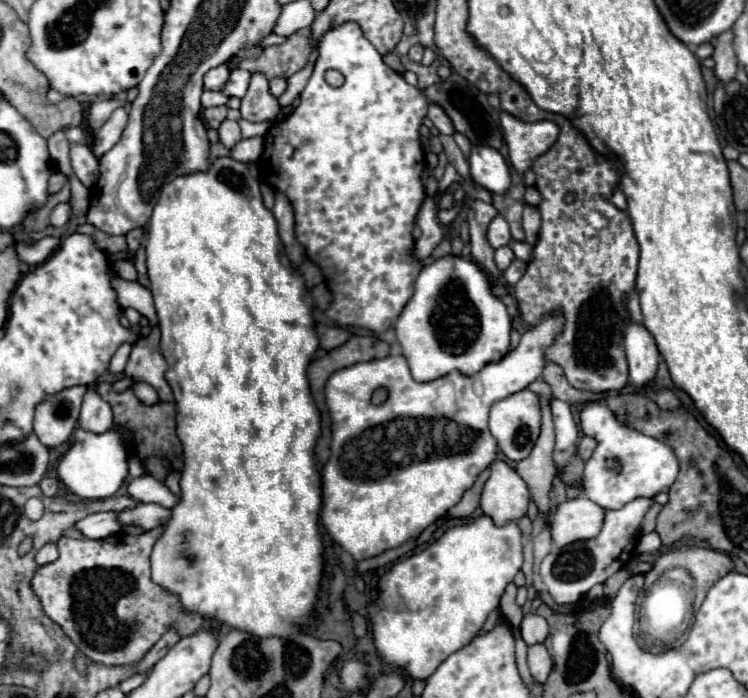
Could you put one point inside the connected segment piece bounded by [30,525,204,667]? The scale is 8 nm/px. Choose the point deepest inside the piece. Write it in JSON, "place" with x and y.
{"place":[134,613]}

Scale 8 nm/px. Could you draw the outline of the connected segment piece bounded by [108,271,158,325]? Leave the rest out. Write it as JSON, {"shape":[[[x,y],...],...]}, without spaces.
{"shape":[[[108,271],[108,275],[110,275],[110,285],[112,285],[112,289],[116,291],[116,301],[118,301],[118,305],[120,305],[122,309],[126,309],[126,307],[136,309],[138,313],[142,313],[144,317],[148,317],[148,321],[150,321],[152,325],[156,325],[158,319],[156,319],[156,311],[154,311],[154,303],[152,303],[152,293],[150,293],[150,289],[142,287],[142,285],[136,283],[136,281],[124,281],[124,279],[116,277],[112,271]]]}

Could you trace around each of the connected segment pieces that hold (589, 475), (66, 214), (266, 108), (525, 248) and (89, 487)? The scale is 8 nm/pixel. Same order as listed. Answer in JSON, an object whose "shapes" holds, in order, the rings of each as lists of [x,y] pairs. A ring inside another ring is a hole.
{"shapes":[[[[588,401],[580,407],[580,427],[584,435],[592,435],[598,441],[590,461],[584,469],[584,493],[590,501],[604,509],[620,509],[636,497],[654,497],[668,491],[676,481],[680,465],[678,459],[666,443],[648,437],[636,429],[630,429],[614,417],[614,413],[600,401]],[[608,459],[620,463],[620,471],[608,467]]],[[[60,203],[54,211],[52,211],[52,217],[50,217],[50,225],[52,227],[64,227],[70,219],[70,205],[68,203]]],[[[252,73],[248,93],[242,97],[242,119],[260,123],[260,121],[274,121],[280,111],[278,99],[268,91],[268,77],[264,73]]],[[[510,241],[508,247],[514,251],[514,255],[522,261],[530,261],[532,259],[532,245],[528,245],[526,241]]],[[[78,427],[72,435],[70,449],[60,457],[58,479],[70,493],[80,499],[106,499],[116,495],[128,477],[128,447],[120,429],[112,427],[104,433],[92,433]]]]}

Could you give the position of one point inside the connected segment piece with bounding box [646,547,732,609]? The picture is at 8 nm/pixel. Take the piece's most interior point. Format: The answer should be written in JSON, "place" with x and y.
{"place":[706,566]}

